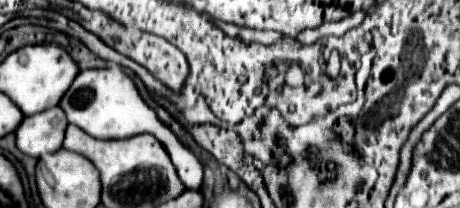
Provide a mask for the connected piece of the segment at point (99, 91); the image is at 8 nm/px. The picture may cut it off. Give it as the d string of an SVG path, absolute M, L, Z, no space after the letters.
M99 68L99 70L79 72L59 106L65 110L67 120L71 124L79 126L93 138L129 138L129 136L143 134L143 132L157 136L157 140L161 140L165 144L165 150L169 152L169 156L181 176L181 182L187 188L201 188L203 164L185 144L179 142L179 138L173 134L173 130L159 120L157 112L145 104L135 82L121 68Z

